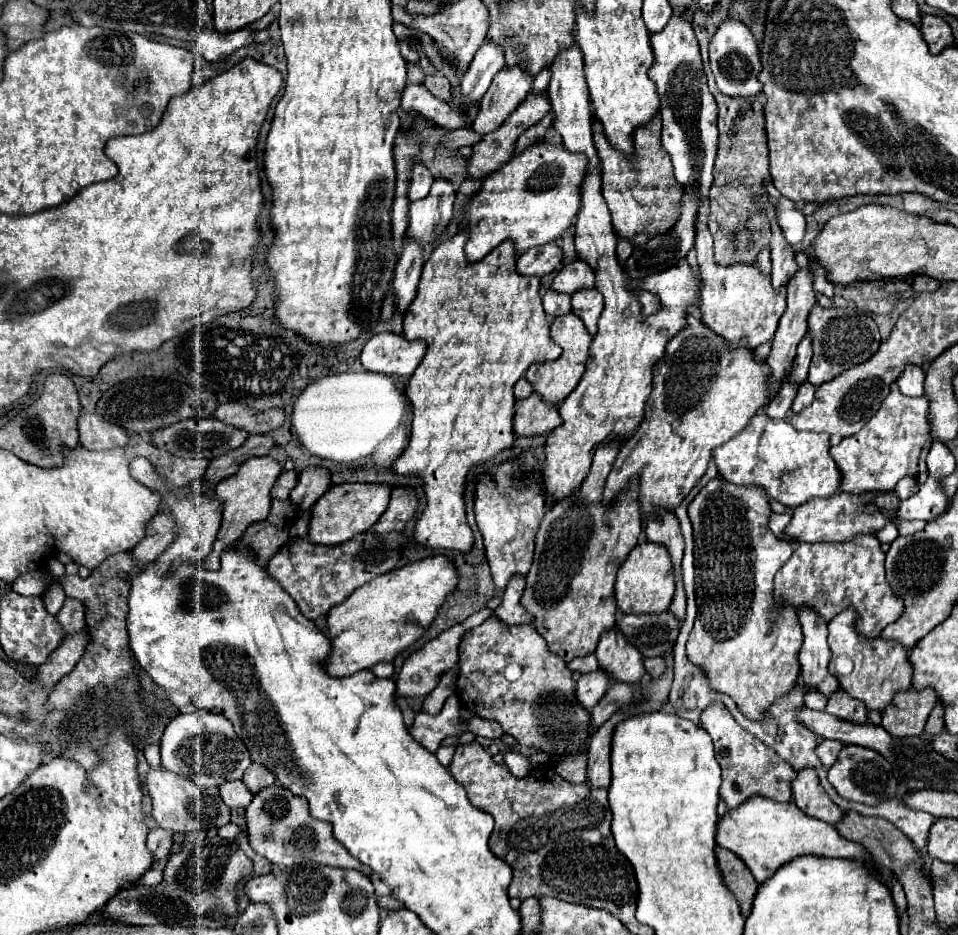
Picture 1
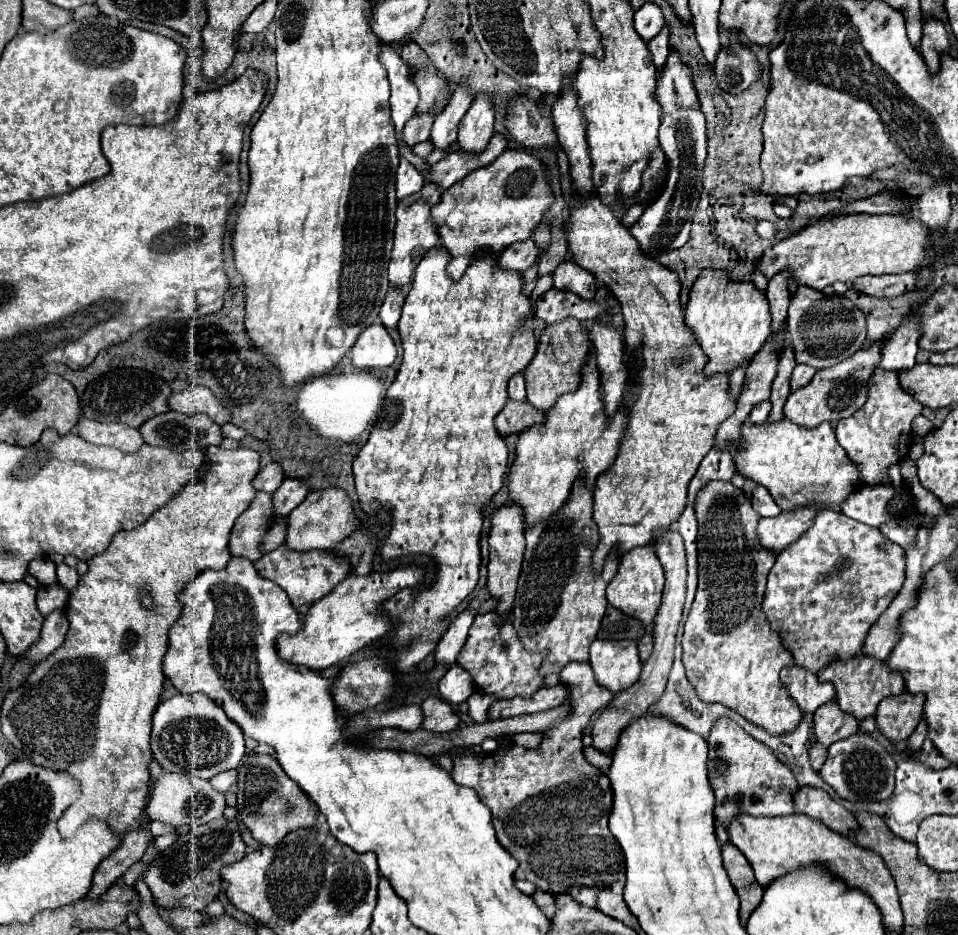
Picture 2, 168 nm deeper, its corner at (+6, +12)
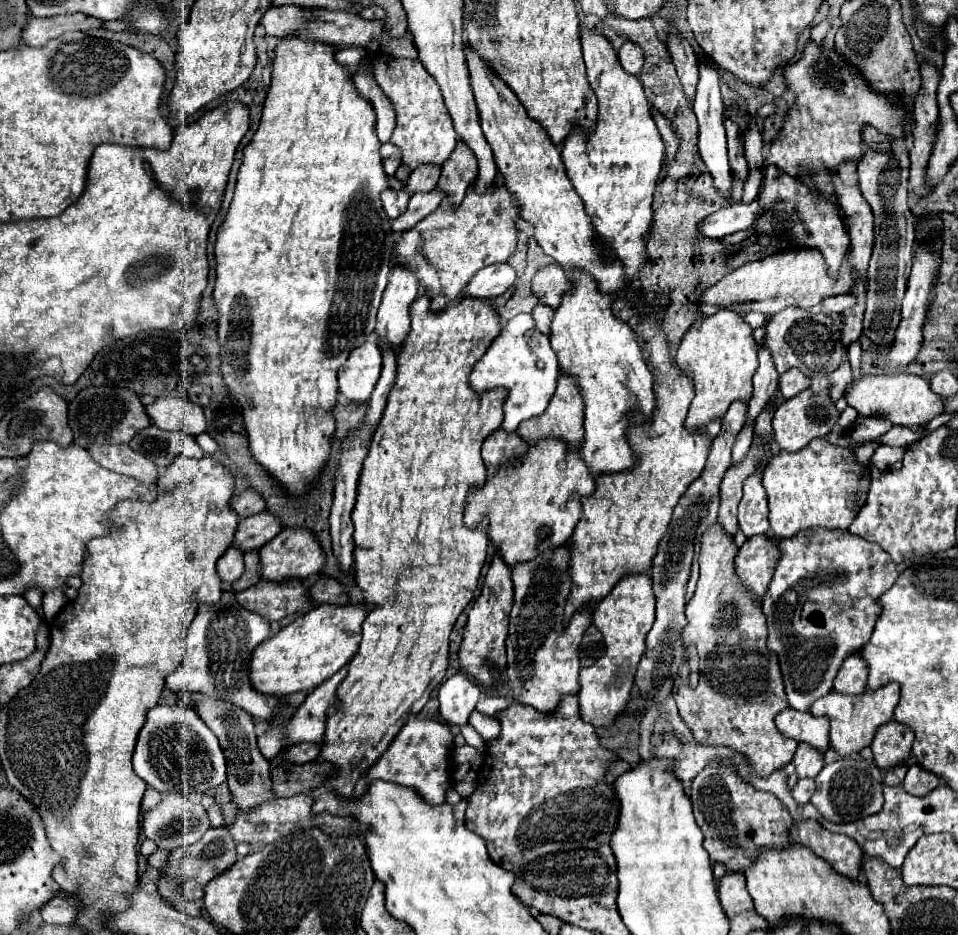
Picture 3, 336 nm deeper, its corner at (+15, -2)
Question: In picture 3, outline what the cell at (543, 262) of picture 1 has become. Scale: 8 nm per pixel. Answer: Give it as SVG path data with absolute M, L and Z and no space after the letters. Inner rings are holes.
M491 264L475 274L471 282L467 284L467 296L473 298L497 298L505 290L509 290L517 280L515 268L509 264Z

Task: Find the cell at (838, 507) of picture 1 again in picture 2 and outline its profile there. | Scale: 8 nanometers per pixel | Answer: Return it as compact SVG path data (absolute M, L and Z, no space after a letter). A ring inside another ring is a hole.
M800 508L796 512L780 512L780 516L774 518L760 518L756 528L760 544L766 546L766 550L772 554L782 552L786 546L798 540L806 528L810 528L814 516L814 508Z

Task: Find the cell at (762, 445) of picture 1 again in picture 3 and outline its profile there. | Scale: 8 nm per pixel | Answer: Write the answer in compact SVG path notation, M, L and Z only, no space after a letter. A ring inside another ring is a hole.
M817 438L805 450L799 450L797 454L789 454L785 450L775 452L765 470L763 470L763 488L767 492L769 500L769 522L771 522L771 534L777 538L791 538L801 530L823 526L823 528L849 528L849 522L853 522L853 514L861 510L867 498L867 488L871 484L871 476L867 480L869 468L863 468L855 462L851 450L831 444L827 438Z

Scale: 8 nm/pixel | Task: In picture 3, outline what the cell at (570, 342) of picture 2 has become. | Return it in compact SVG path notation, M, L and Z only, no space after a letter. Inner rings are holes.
M559 372L559 378L557 378L557 390L547 406L547 410L541 414L541 416L535 416L531 420L525 420L521 422L517 434L521 438L525 438L529 444L537 442L539 438L563 438L567 440L571 446L579 446L579 442L583 440L583 396L581 396L581 390L577 388L577 382L567 374L567 372Z

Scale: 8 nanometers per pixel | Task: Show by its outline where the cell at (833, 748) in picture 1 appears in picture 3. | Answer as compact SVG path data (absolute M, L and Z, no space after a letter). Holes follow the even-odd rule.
M801 778L801 780L797 780L797 784L793 786L793 798L795 798L799 804L809 802L809 798L811 798L813 792L815 792L815 780L813 780L813 778Z

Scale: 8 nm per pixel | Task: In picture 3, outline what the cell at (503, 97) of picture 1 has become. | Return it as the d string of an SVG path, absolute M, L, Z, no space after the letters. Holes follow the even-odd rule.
M457 140L455 150L443 162L437 186L445 194L453 196L453 204L457 206L475 178L477 178L477 160L473 158L473 152L469 152L469 146L463 140Z

